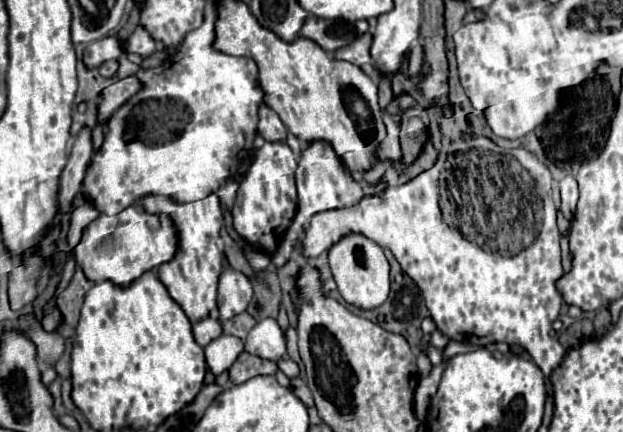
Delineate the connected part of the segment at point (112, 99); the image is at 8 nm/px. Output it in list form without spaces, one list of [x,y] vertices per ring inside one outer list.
[[[130,75],[130,77],[124,77],[116,83],[112,83],[110,87],[106,87],[102,91],[102,103],[98,107],[100,111],[100,125],[92,131],[92,137],[94,137],[94,143],[104,139],[104,133],[102,133],[102,123],[116,111],[120,109],[132,95],[136,95],[138,91],[142,89],[142,81],[136,77],[136,75]]]

